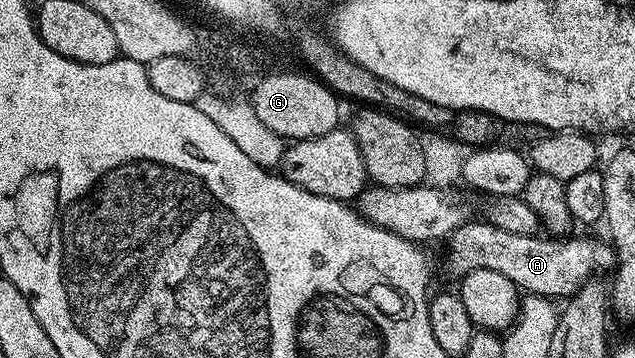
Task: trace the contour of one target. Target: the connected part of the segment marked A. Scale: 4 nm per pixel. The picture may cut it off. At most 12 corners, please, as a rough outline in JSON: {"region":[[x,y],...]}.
{"region":[[510,234],[447,237],[449,272],[495,270],[522,293],[568,298],[616,265],[589,236]]}

